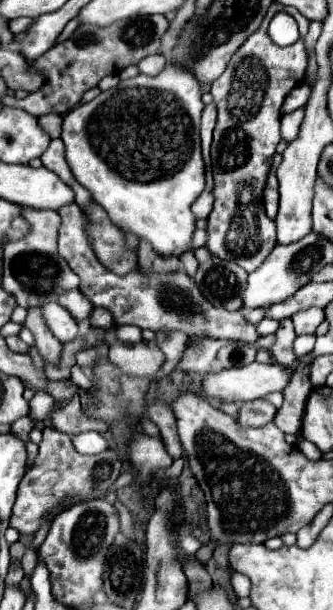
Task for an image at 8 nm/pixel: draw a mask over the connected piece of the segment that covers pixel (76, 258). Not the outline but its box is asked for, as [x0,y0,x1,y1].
[59,203,261,343]

